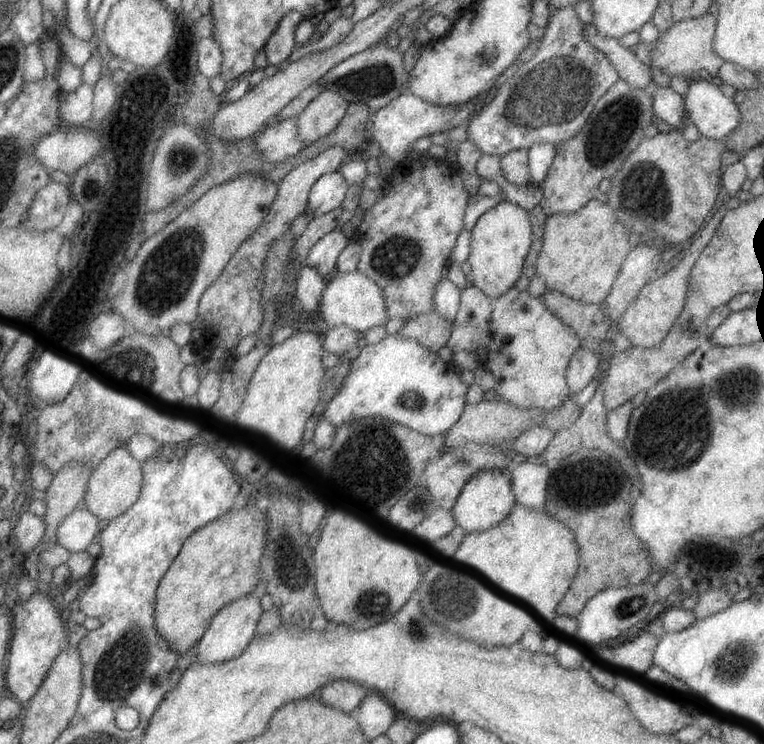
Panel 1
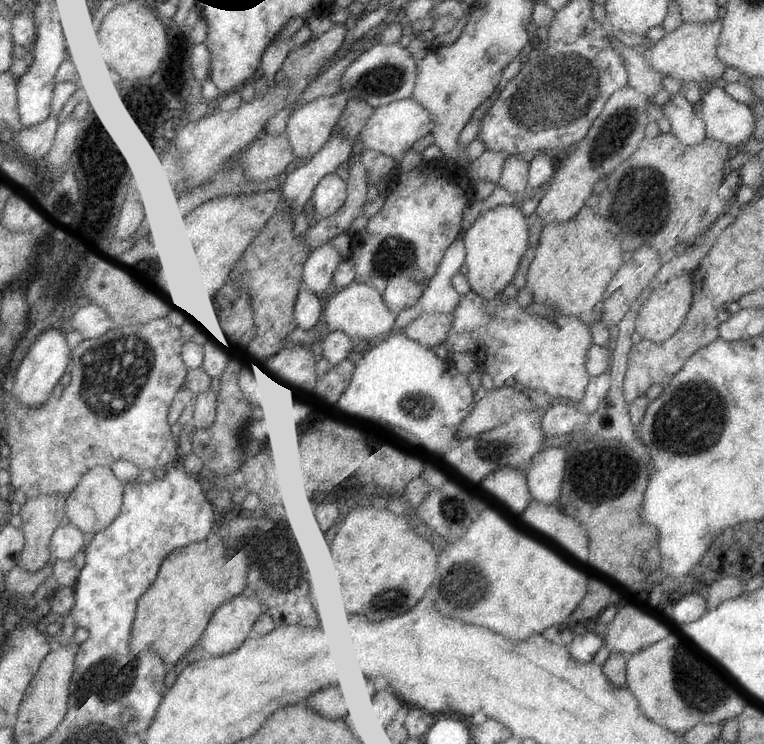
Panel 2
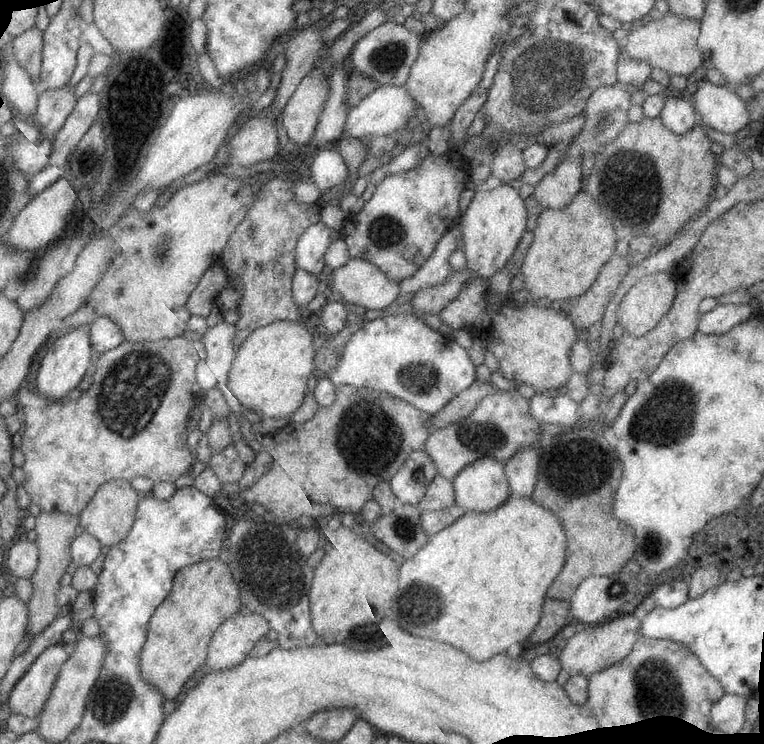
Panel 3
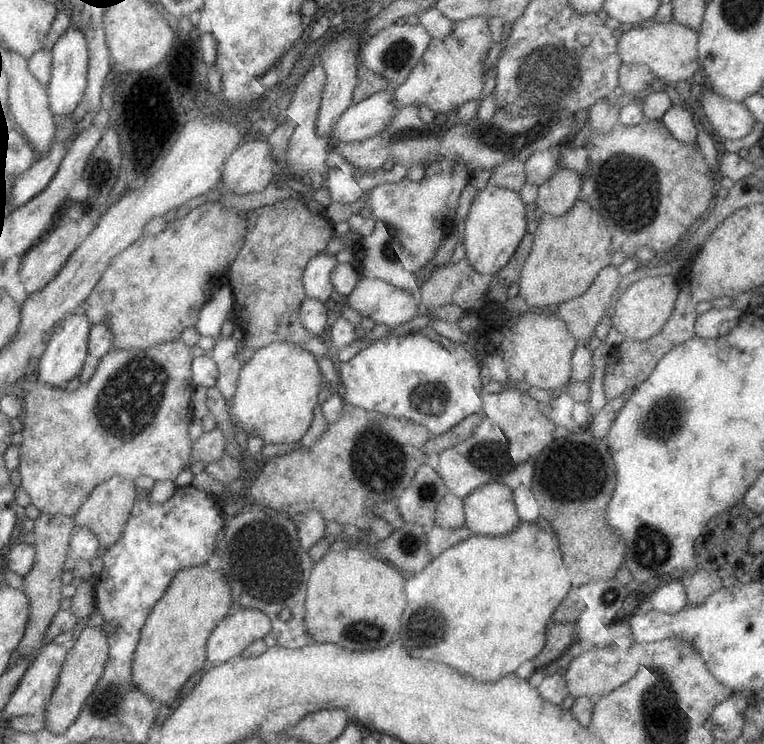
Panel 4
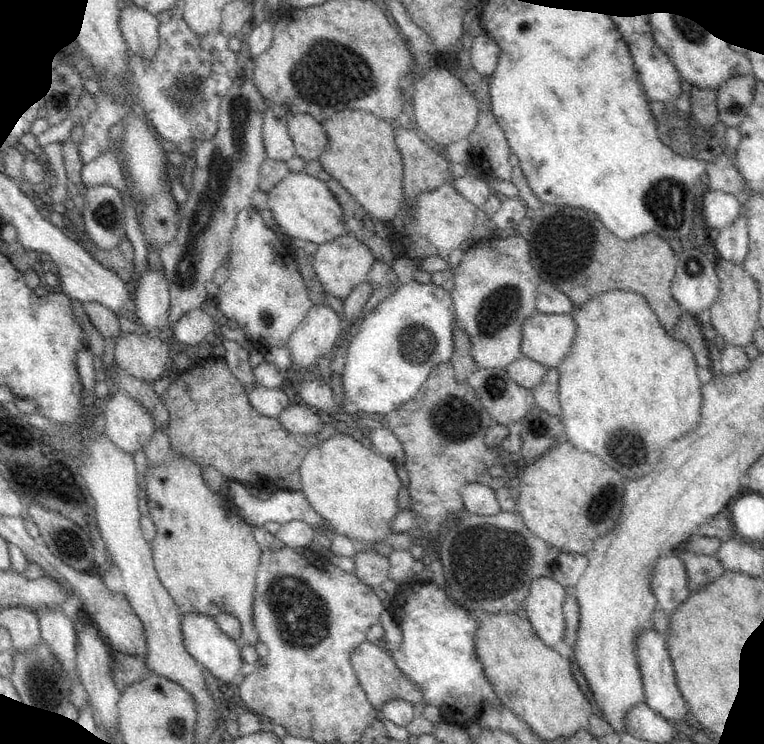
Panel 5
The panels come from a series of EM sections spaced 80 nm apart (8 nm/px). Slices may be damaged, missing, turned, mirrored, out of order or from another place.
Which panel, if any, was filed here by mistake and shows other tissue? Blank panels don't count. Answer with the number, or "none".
none

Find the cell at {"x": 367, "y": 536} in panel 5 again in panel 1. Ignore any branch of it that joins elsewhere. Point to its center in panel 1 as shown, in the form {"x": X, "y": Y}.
{"x": 284, "y": 391}

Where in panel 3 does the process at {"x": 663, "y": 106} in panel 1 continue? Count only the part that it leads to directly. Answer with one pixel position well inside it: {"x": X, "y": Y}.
{"x": 677, "y": 115}

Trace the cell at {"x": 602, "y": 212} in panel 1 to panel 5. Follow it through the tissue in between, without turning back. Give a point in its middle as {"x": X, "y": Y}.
{"x": 361, "y": 154}

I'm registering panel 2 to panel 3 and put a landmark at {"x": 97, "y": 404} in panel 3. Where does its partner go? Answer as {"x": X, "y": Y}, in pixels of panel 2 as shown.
{"x": 78, "y": 394}

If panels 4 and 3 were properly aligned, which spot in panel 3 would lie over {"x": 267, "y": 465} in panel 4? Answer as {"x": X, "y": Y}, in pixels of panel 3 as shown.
{"x": 269, "y": 467}

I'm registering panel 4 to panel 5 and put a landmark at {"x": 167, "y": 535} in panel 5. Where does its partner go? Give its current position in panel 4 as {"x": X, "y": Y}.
{"x": 149, "y": 253}

